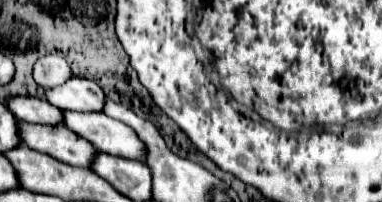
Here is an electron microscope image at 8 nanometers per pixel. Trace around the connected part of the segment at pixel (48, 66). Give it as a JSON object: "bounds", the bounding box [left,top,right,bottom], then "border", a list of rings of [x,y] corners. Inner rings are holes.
{"bounds":[33,54,71,88],"border":[[[47,54],[37,60],[35,70],[33,70],[33,78],[39,86],[53,88],[53,86],[59,86],[71,78],[71,68],[67,66],[63,56]]]}

